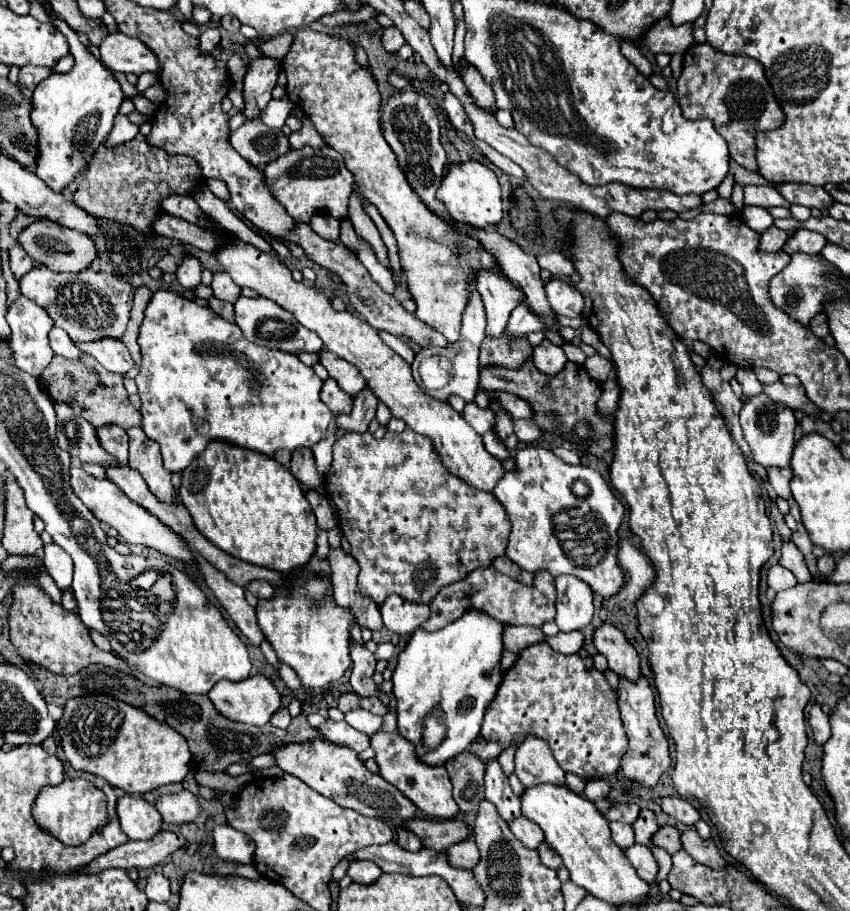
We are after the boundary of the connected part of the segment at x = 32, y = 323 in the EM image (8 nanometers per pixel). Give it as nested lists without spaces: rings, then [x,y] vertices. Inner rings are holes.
[[[20,295],[8,307],[6,321],[8,321],[10,329],[12,329],[12,349],[14,349],[14,355],[16,355],[14,365],[18,369],[22,369],[24,373],[32,375],[34,379],[38,379],[54,357],[52,349],[48,346],[48,334],[54,326],[53,321],[50,321],[49,315],[46,315],[46,311],[42,307],[38,307],[34,301],[26,299],[24,295]],[[24,355],[28,355],[28,357],[24,357]]]

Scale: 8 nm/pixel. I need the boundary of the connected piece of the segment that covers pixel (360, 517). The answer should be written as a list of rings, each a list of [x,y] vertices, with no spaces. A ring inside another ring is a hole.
[[[410,429],[386,433],[382,439],[370,433],[344,433],[334,443],[334,461],[324,477],[324,487],[326,497],[338,511],[340,531],[352,547],[352,557],[358,561],[358,589],[378,605],[392,593],[406,601],[430,603],[444,585],[464,579],[474,569],[490,567],[492,559],[506,551],[512,525],[502,503],[492,493],[474,489],[448,473],[432,441]],[[424,571],[430,571],[428,581],[422,579]]]

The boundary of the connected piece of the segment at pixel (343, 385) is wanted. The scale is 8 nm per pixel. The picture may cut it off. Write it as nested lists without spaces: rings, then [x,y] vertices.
[[[320,351],[318,357],[320,357],[320,363],[326,367],[328,375],[330,375],[330,377],[338,383],[338,387],[340,387],[342,391],[346,391],[348,395],[358,395],[358,393],[366,387],[364,377],[360,375],[360,371],[358,371],[352,363],[344,361],[344,359],[338,359],[338,357],[336,357],[334,353],[330,353],[330,351]]]

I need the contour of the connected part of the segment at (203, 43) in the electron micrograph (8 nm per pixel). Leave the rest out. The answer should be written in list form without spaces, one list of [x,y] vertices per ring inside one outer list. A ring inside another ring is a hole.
[[[206,29],[206,31],[200,35],[198,41],[200,41],[198,49],[200,49],[204,55],[208,55],[208,53],[212,53],[214,47],[220,43],[220,31],[218,31],[218,29]]]

